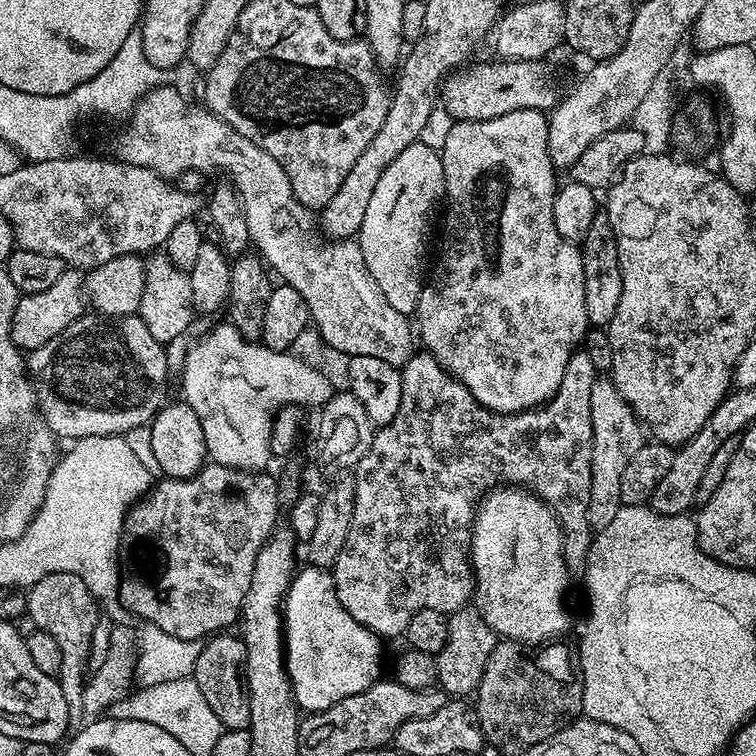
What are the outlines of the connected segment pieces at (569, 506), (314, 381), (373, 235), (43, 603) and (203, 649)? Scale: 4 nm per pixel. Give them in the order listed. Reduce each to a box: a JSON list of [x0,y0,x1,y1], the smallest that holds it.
[[331,350,598,638],[183,322,336,472],[358,142,445,317],[27,574,98,733],[191,634,250,729]]

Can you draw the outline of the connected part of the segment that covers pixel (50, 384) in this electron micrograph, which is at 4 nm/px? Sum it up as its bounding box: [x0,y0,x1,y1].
[26,314,168,442]

